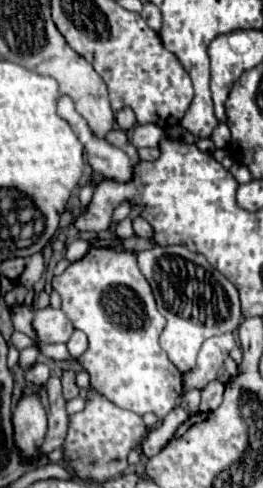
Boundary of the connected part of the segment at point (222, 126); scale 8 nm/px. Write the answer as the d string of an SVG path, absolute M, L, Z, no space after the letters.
M219 123L219 125L213 129L211 139L215 141L217 147L225 147L225 145L229 143L229 127L227 127L227 123Z

